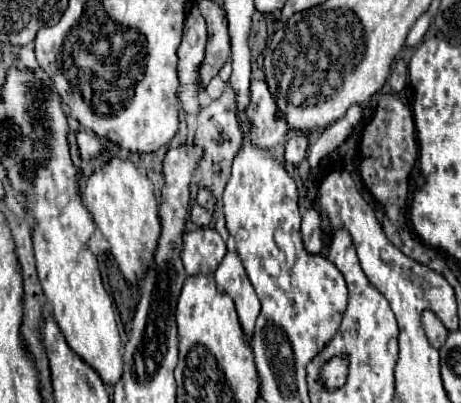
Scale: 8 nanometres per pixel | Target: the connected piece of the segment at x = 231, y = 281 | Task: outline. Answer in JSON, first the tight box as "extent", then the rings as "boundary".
{"extent":[215,251,261,343],"boundary":[[[229,251],[223,257],[221,265],[215,271],[215,281],[217,281],[217,289],[227,293],[235,301],[235,309],[239,315],[243,337],[249,343],[261,305],[259,305],[259,297],[255,295],[255,289],[251,287],[251,283],[247,279],[241,259],[235,251]]]}

